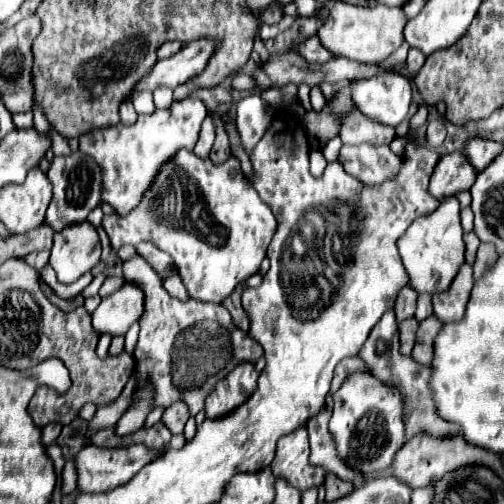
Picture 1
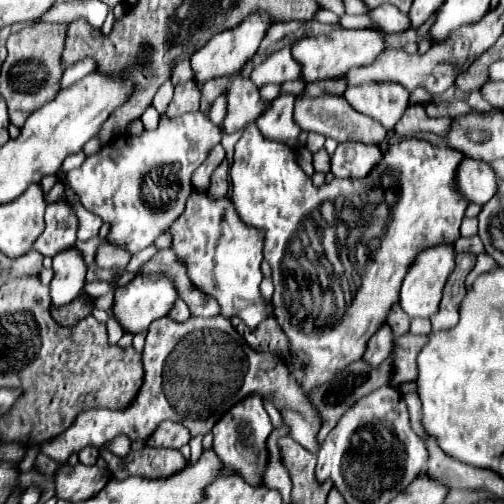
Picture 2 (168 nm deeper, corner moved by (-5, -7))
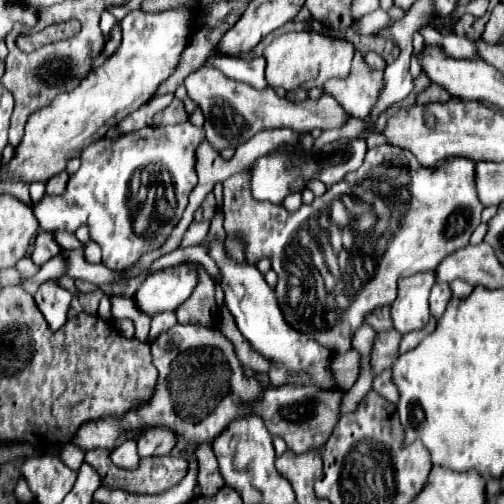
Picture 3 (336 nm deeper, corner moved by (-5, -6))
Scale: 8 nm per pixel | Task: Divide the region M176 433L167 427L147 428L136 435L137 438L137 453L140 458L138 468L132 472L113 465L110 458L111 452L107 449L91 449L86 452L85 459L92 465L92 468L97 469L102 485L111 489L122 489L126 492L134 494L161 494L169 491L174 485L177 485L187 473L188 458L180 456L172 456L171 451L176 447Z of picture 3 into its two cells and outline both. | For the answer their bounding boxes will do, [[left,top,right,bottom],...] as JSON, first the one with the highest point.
[[136,427,176,457],[83,449,188,495]]

